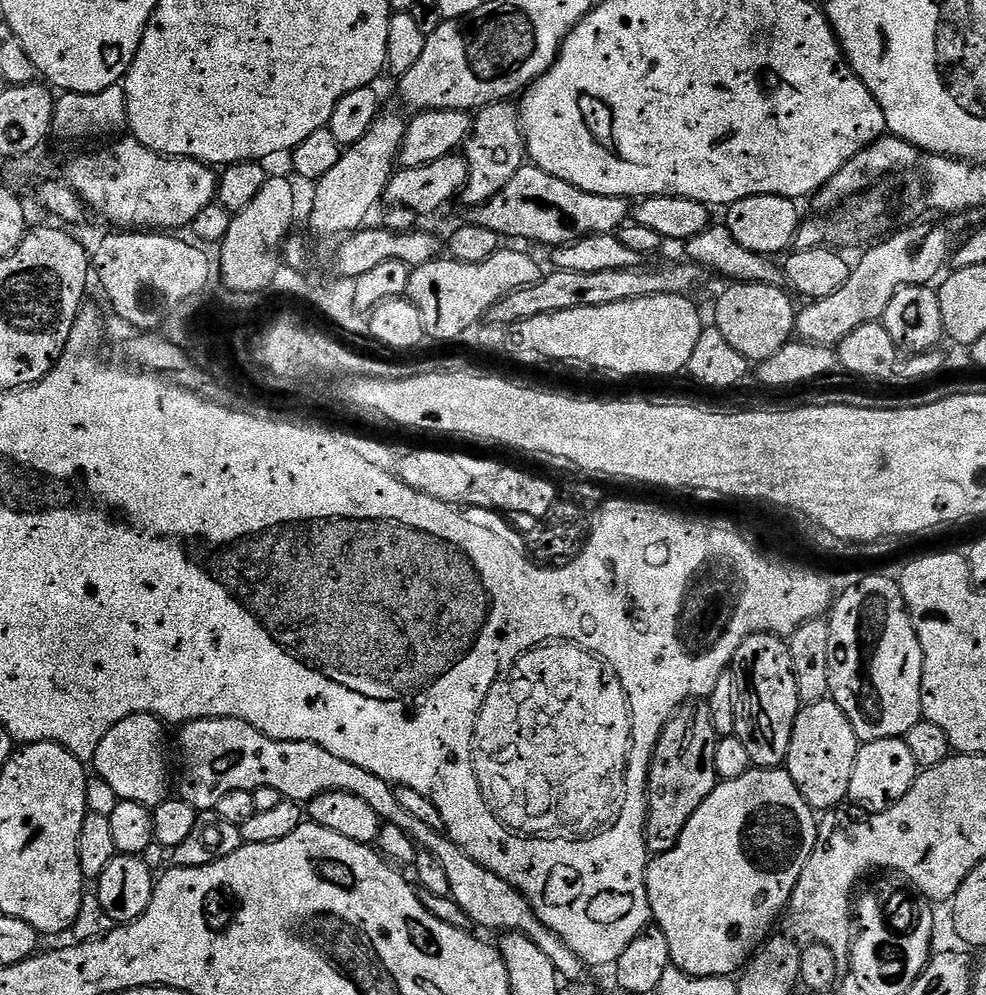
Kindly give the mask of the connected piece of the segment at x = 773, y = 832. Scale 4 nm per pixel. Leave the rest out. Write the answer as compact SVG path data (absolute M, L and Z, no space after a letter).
M753 767L752 771L742 774L742 778L717 783L716 789L709 794L706 802L702 802L702 806L698 806L690 822L686 822L686 830L682 830L674 850L653 855L648 862L646 894L650 902L652 920L655 927L660 928L662 934L666 934L666 942L670 942L670 958L673 965L681 968L688 976L731 977L737 970L743 969L744 965L756 955L760 945L768 939L774 925L779 921L784 909L788 907L788 899L792 896L794 886L816 845L817 827L817 813L802 798L798 786L790 778L787 767Z

